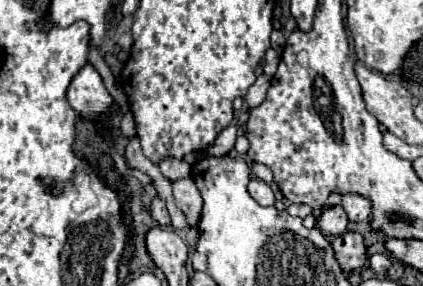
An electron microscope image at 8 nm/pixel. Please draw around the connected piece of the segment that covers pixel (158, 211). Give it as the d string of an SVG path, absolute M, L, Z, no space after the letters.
M156 196L150 204L150 214L152 218L160 224L160 226L168 226L170 224L170 216L168 216L168 210L166 210L166 204Z

